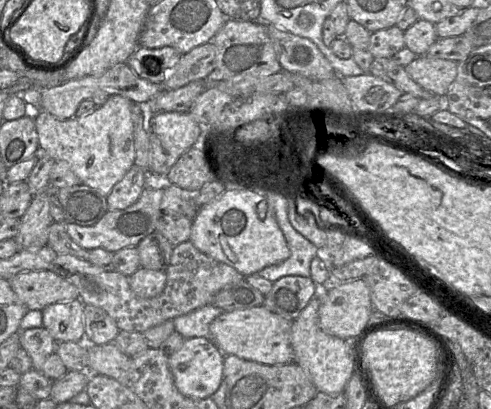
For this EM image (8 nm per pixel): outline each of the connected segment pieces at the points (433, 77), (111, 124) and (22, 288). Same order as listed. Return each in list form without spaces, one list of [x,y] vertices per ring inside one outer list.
[[[417,56],[405,68],[408,75],[422,88],[438,96],[445,96],[457,76],[458,62]]]
[[[112,94],[103,105],[95,107],[93,111],[67,120],[58,120],[47,111],[32,110],[39,151],[56,161],[67,162],[80,183],[107,197],[113,186],[134,165],[132,103],[124,96]]]
[[[50,270],[19,273],[8,281],[28,311],[79,299],[78,289]]]

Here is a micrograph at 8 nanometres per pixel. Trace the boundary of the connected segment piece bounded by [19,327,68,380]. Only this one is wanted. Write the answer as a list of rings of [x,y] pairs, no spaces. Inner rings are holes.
[[[32,328],[19,332],[20,345],[30,356],[33,370],[50,380],[57,380],[68,370],[57,353],[57,344],[45,328]]]

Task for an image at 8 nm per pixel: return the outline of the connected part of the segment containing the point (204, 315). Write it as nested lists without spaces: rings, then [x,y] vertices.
[[[212,304],[198,308],[173,319],[175,331],[184,339],[202,337],[211,339],[210,324],[225,311]]]

